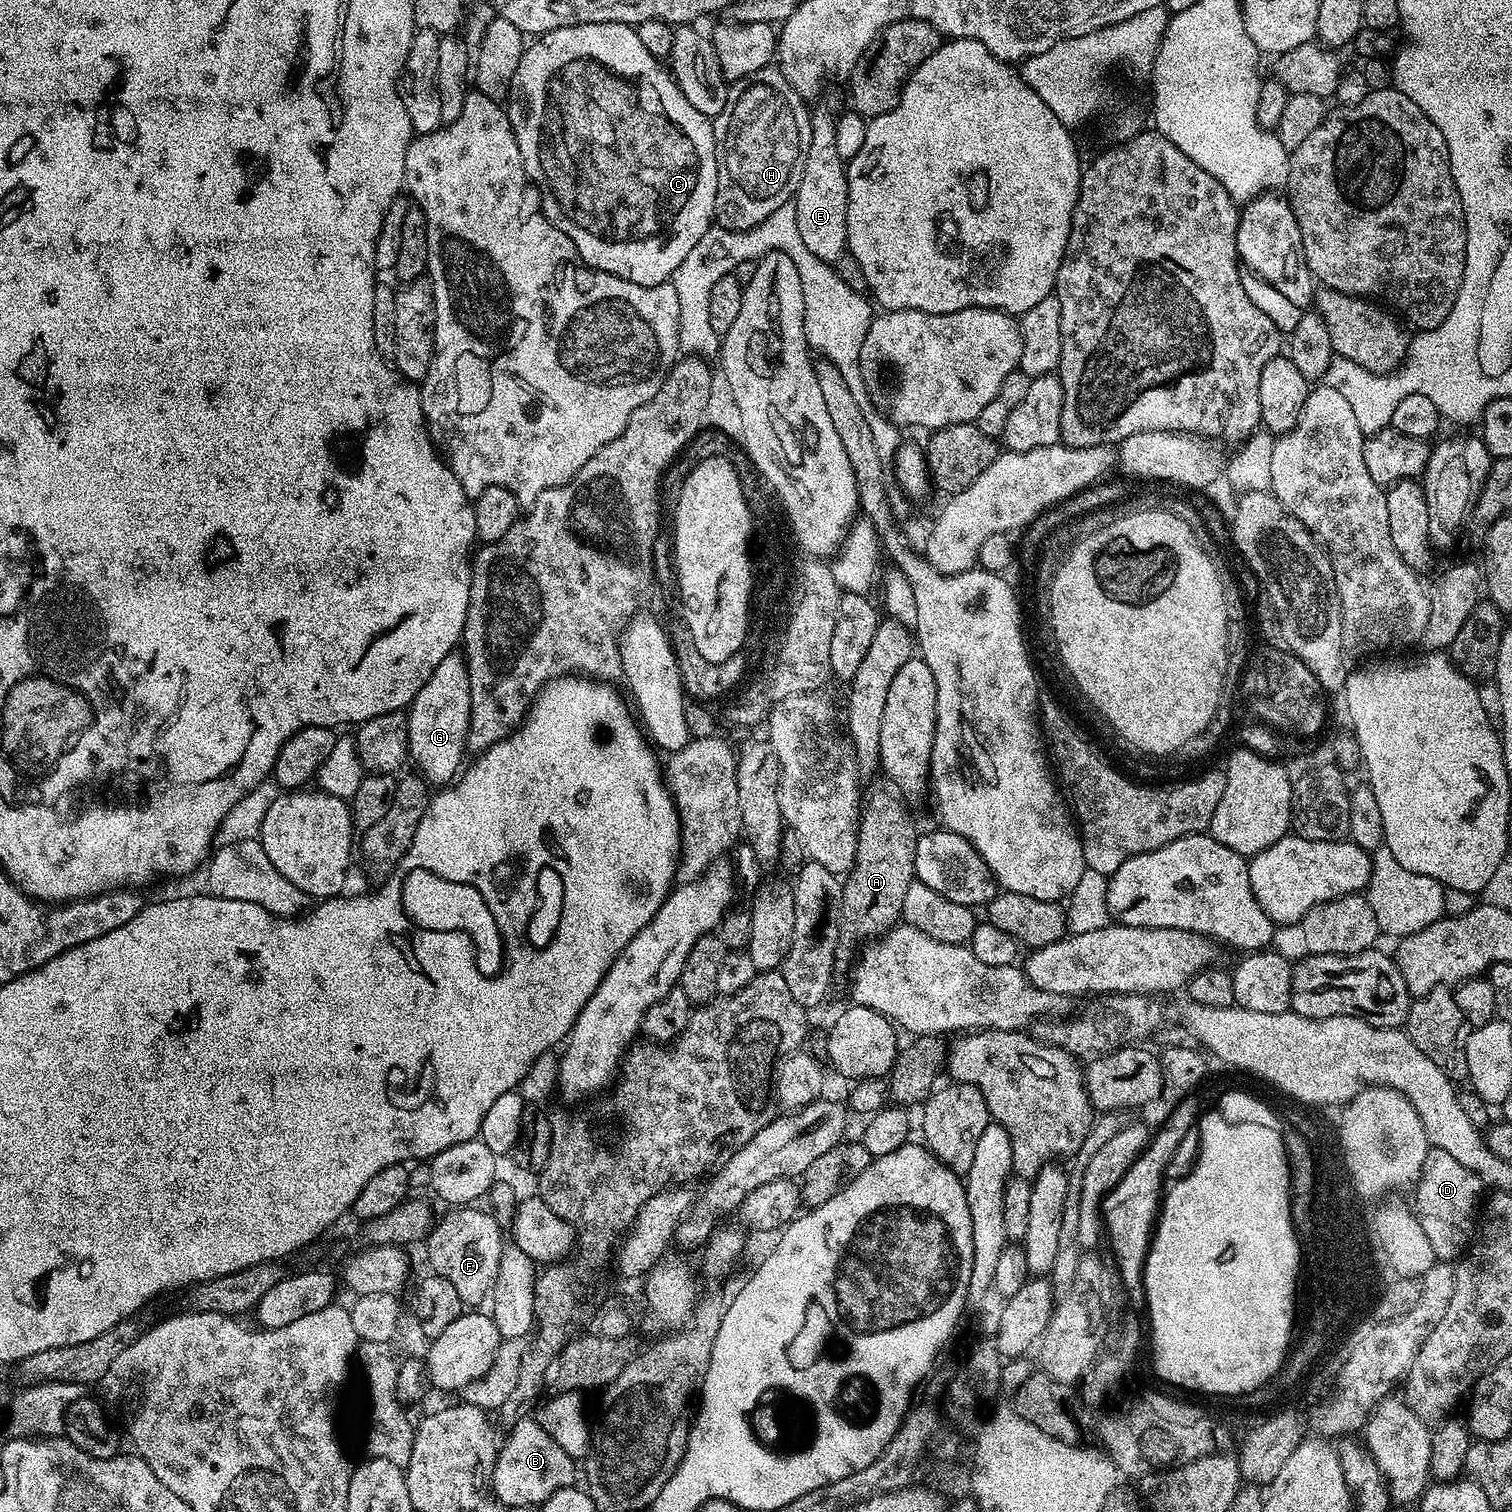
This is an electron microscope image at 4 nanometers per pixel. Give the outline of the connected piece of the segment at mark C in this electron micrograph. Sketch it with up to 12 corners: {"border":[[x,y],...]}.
{"border":[[631,24],[524,49],[544,217],[666,284],[713,227],[713,121]]}

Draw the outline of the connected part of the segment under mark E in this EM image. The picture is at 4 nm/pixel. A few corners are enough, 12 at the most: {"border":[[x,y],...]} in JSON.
{"border":[[815,109],[794,197],[802,242],[835,262],[848,246],[848,169],[837,113]]}

